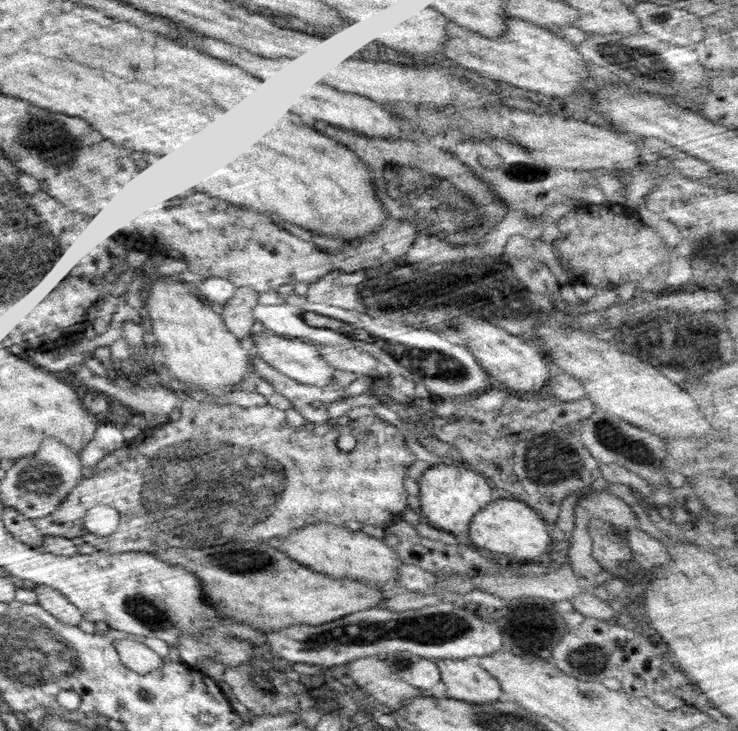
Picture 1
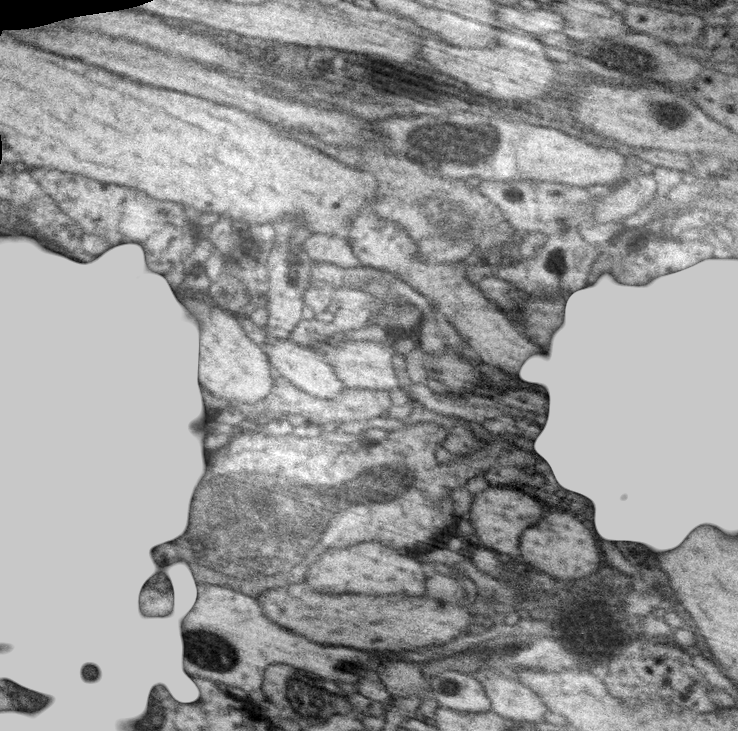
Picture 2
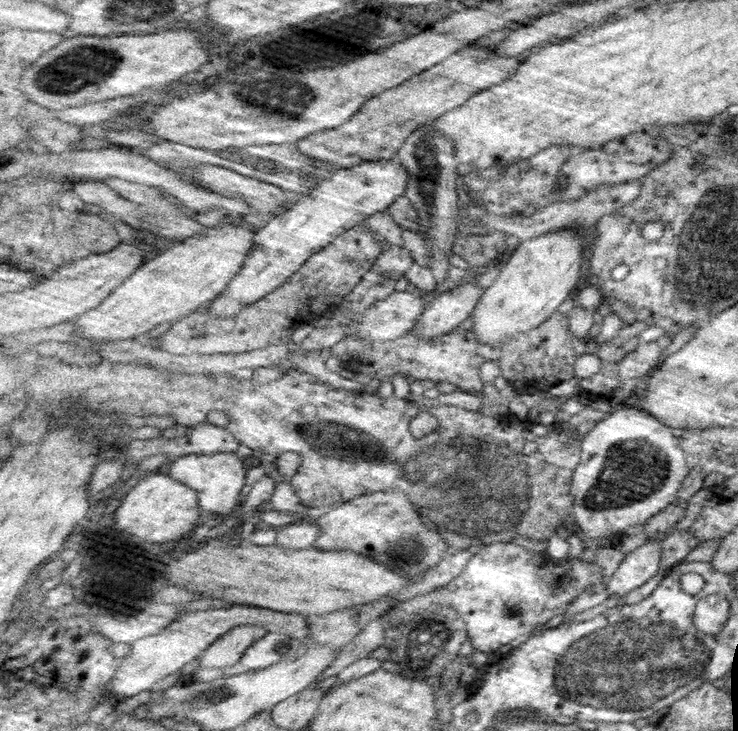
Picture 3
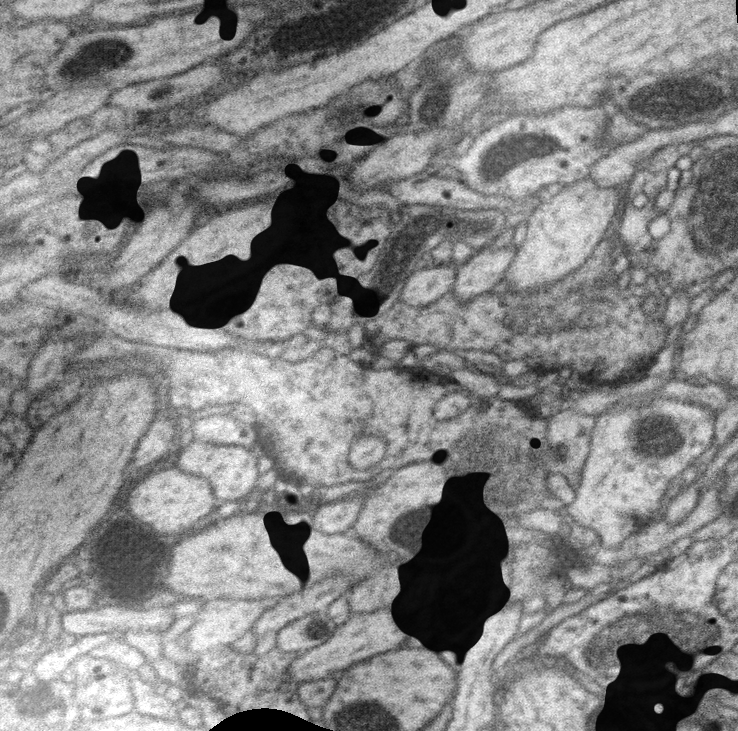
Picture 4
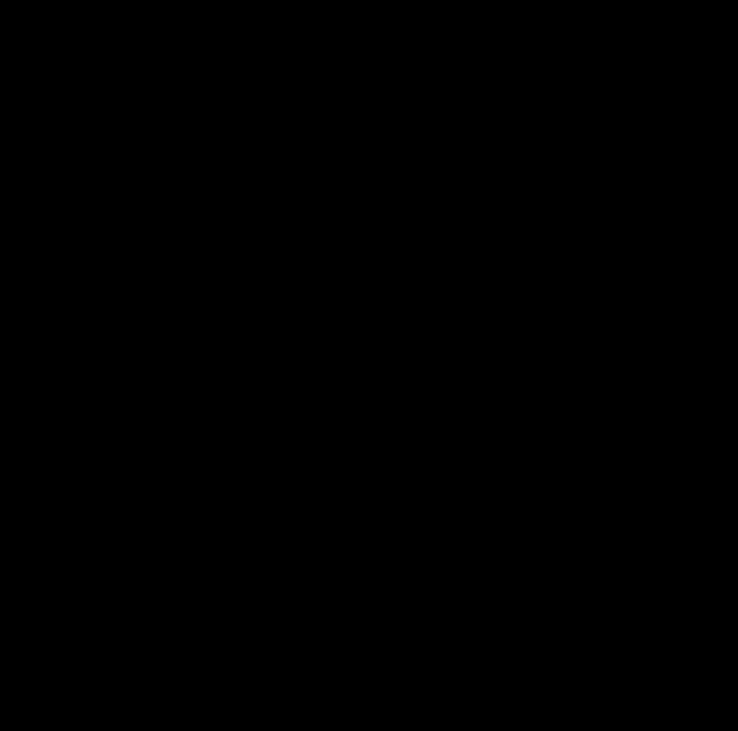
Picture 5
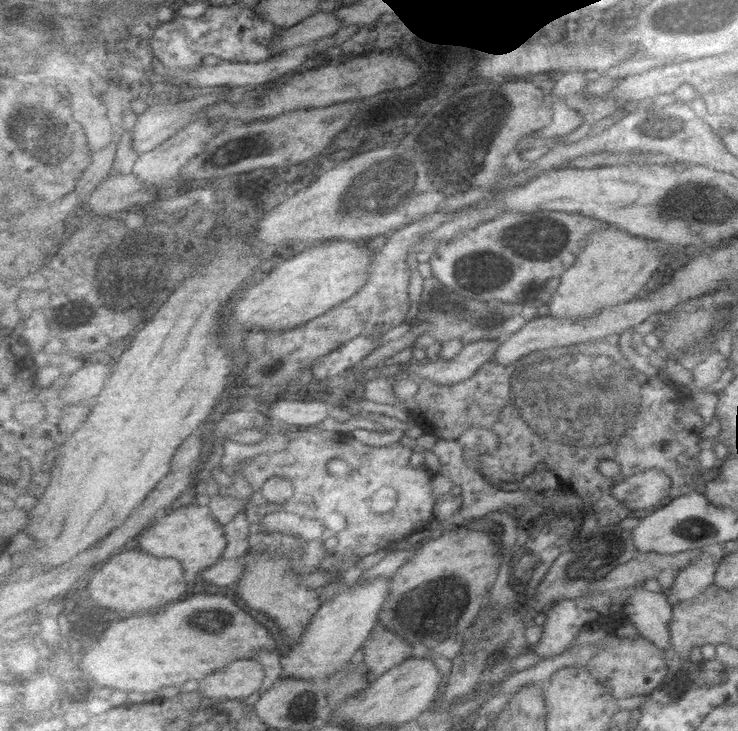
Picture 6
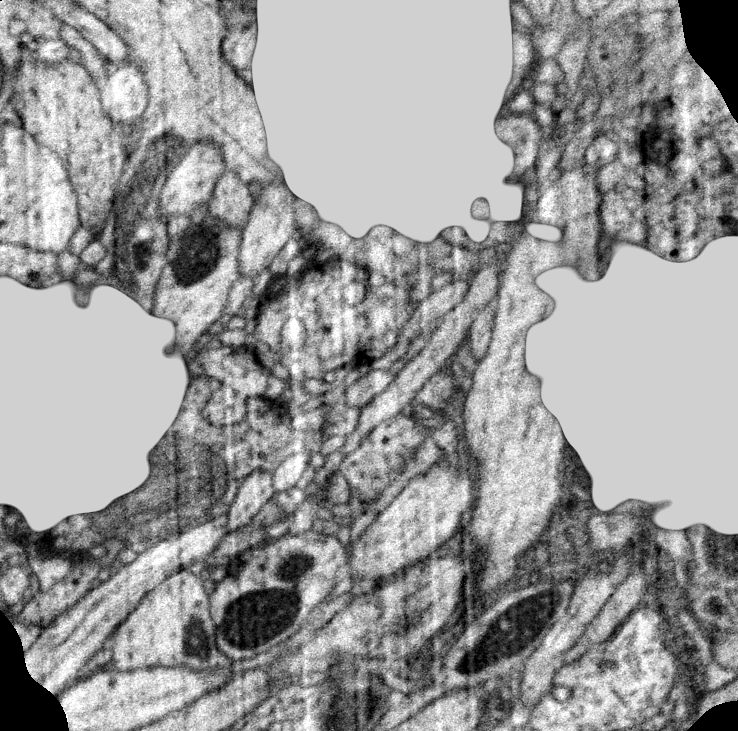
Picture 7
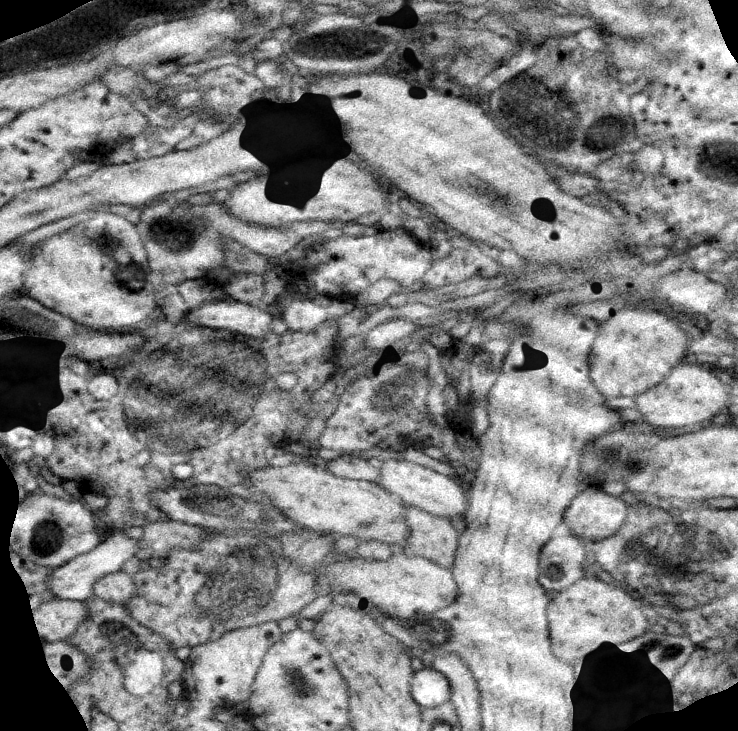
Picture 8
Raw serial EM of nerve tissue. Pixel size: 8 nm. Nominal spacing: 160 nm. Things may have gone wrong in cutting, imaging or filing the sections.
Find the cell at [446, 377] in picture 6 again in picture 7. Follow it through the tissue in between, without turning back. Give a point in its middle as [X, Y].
[254, 489]

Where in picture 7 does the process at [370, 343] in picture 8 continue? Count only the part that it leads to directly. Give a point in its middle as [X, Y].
[357, 394]

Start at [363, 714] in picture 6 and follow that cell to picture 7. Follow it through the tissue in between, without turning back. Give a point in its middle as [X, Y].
[187, 186]

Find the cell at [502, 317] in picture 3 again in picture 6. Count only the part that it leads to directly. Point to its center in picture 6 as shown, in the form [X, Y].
[615, 267]

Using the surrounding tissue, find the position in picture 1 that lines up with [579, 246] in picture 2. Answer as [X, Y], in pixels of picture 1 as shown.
[549, 228]

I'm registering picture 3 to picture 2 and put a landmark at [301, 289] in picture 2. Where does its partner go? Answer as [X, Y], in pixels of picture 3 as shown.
[425, 248]

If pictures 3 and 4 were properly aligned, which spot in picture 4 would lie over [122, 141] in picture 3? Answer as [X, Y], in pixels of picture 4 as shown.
[131, 134]

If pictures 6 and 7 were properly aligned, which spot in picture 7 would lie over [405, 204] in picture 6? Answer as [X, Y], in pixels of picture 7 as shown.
[378, 605]

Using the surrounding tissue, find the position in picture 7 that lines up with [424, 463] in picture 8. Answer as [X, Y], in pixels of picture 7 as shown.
[274, 279]

